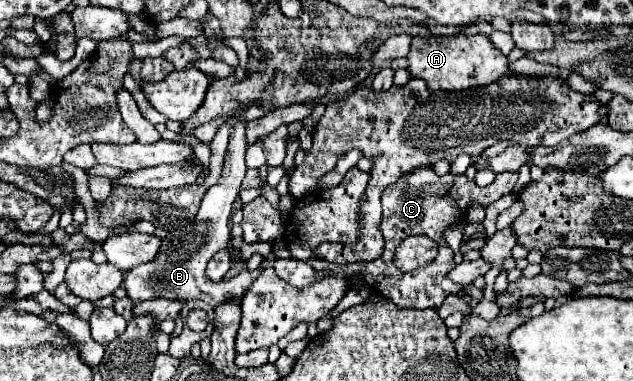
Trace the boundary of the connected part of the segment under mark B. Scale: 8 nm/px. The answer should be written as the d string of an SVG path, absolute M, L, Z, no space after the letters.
M241 120L237 124L237 128L233 130L231 138L229 138L229 148L227 148L227 158L223 164L223 174L219 178L219 182L215 186L211 186L203 200L201 200L201 208L191 224L191 228L183 230L183 232L169 232L167 238L163 238L159 254L151 260L151 262L143 262L139 266L135 266L133 270L127 272L125 276L125 288L127 288L127 296L131 300L153 300L153 298L169 298L169 300L179 300L179 302L189 302L189 300L203 300L209 306L217 306L219 302L223 302L223 298L227 298L227 294L235 294L235 298L241 300L241 296L245 294L245 290L251 286L251 282L265 270L269 268L269 260L265 258L259 268L255 268L255 272L241 272L239 276L225 280L225 282L211 282L205 276L205 266L207 260L227 248L229 244L229 218L231 218L231 206L241 190L241 182L245 176L245 150L247 150L247 142L245 142L245 120Z

